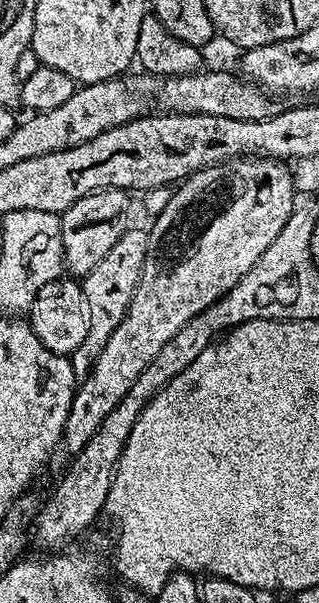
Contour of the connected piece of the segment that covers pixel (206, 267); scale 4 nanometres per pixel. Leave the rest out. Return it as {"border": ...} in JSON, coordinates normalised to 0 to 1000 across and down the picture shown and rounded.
{"border":[[[828,259],[724,262],[715,269],[687,269],[674,275],[646,275],[639,282],[621,282],[614,289],[592,290],[589,295],[574,297],[571,302],[545,310],[530,338],[517,338],[517,345],[502,355],[483,357],[476,368],[486,370],[467,375],[467,411],[455,423],[451,448],[442,451],[439,468],[426,474],[426,483],[417,484],[414,498],[401,514],[392,517],[389,529],[357,546],[339,569],[329,570],[329,577],[304,590],[288,614],[235,642],[229,670],[216,677],[216,690],[204,697],[204,710],[197,711],[194,751],[210,751],[210,756],[248,753],[254,743],[266,743],[266,736],[279,736],[279,730],[292,730],[292,716],[304,716],[304,710],[317,710],[317,701],[326,700],[329,690],[342,690],[342,683],[354,683],[354,677],[367,677],[367,670],[379,670],[392,650],[404,650],[404,643],[417,643],[417,630],[429,630],[429,624],[442,624],[442,617],[464,607],[467,597],[480,597],[480,590],[492,590],[492,584],[505,584],[505,575],[577,537],[592,537],[592,531],[605,531],[605,524],[643,517],[643,511],[655,511],[671,501],[702,494],[737,476],[743,464],[755,464],[755,458],[768,458],[768,451],[781,451],[781,444],[793,444],[793,438],[806,438],[806,431],[818,431],[831,411],[843,411],[843,405],[856,405],[856,398],[868,398],[868,391],[881,391],[881,378],[893,378],[893,371],[912,363],[915,355],[925,353],[931,347],[925,328],[931,328],[931,317],[903,270],[871,262]]]}

